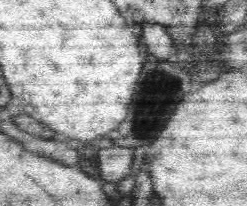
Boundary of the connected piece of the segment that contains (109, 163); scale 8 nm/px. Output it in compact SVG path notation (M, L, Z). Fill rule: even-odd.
M108 147L100 149L98 153L99 181L105 183L117 183L131 174L132 151L124 147Z

